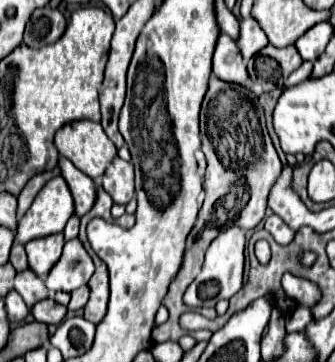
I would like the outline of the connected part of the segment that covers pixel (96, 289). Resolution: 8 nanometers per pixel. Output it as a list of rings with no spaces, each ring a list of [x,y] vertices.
[[[90,253],[90,255],[94,259],[96,273],[88,281],[90,299],[84,305],[84,319],[92,321],[92,323],[100,323],[100,319],[104,317],[104,313],[107,311],[109,301],[109,273],[107,266],[104,265],[104,261],[100,261],[94,253]]]

